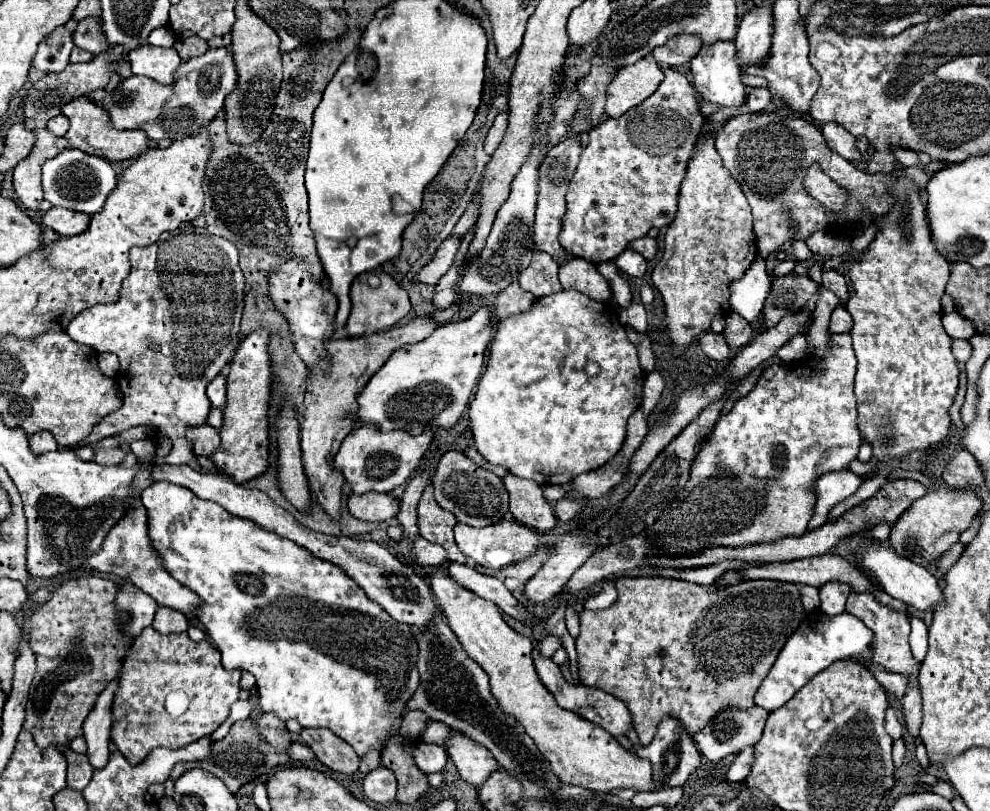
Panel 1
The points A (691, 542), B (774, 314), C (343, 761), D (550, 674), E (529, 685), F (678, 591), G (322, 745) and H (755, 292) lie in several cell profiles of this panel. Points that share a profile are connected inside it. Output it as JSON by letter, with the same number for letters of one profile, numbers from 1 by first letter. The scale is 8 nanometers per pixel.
{"A":1,"B":2,"C":3,"D":4,"E":5,"F":6,"G":3,"H":7}

